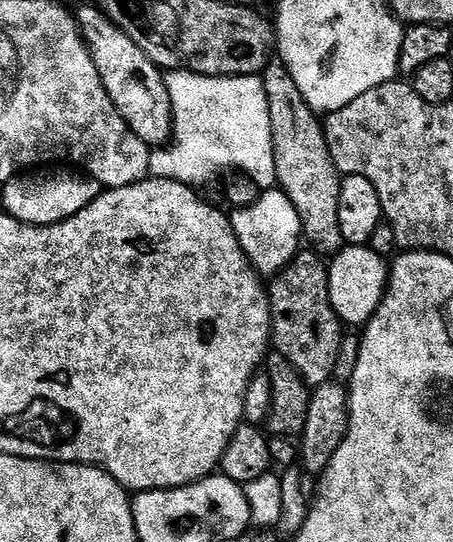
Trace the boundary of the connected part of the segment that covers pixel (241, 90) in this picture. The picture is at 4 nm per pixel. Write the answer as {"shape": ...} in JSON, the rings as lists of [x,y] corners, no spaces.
{"shape":[[[176,69],[174,71],[168,72],[166,74],[167,78],[167,90],[169,91],[169,99],[171,100],[171,122],[173,128],[173,140],[166,147],[159,147],[152,152],[151,155],[151,177],[164,177],[165,179],[169,179],[170,181],[179,181],[183,185],[190,185],[192,187],[200,187],[199,185],[203,185],[206,181],[211,181],[214,179],[218,173],[223,173],[226,169],[231,169],[229,171],[238,171],[240,174],[247,174],[249,178],[254,180],[256,184],[260,187],[271,187],[276,184],[275,180],[275,164],[273,163],[273,135],[271,134],[271,124],[269,123],[269,103],[267,102],[267,96],[265,95],[265,87],[263,86],[263,78],[262,76],[256,75],[254,77],[206,77],[203,73],[189,73],[185,69]]]}

